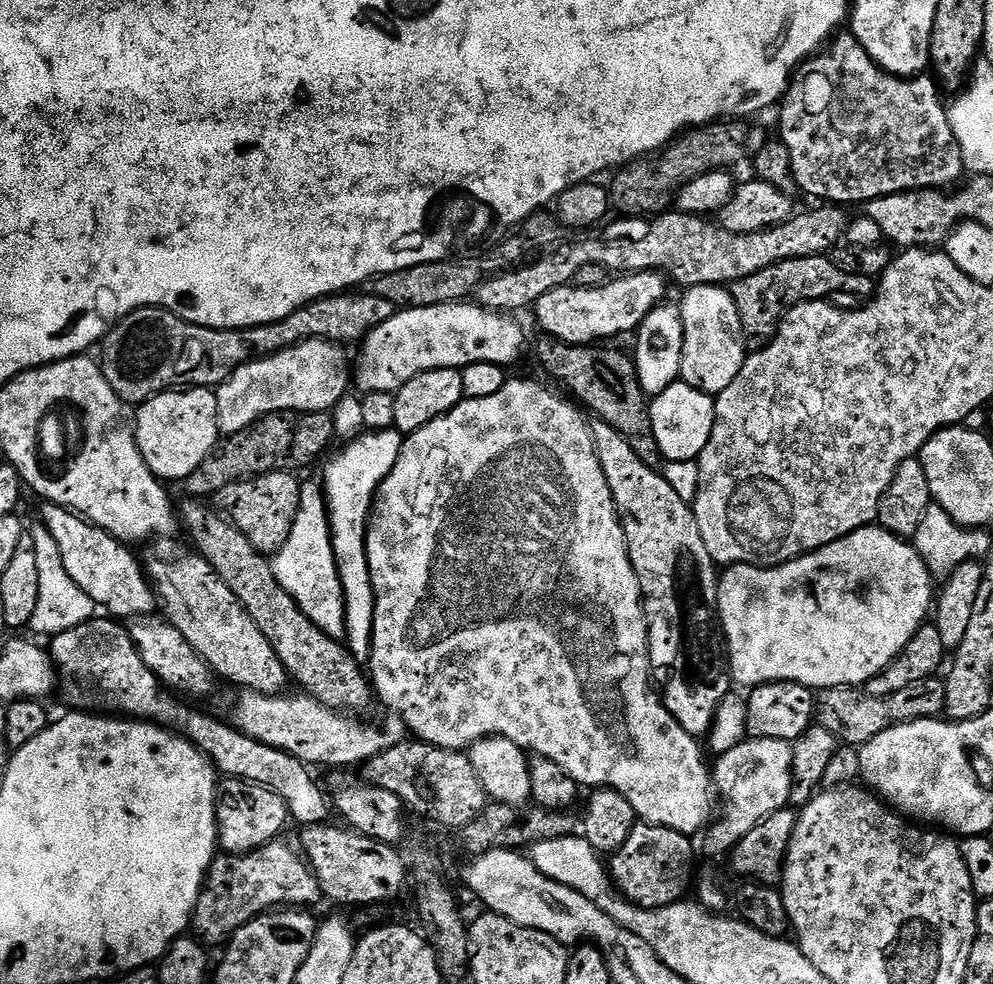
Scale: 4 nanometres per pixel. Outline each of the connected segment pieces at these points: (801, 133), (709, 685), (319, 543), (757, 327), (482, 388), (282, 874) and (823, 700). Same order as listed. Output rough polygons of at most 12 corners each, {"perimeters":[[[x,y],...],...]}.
{"perimeters":[[[851,31],[778,105],[790,176],[832,206],[966,172],[931,75]],[[591,425],[666,710],[697,738],[733,691],[693,505]],[[300,485],[274,578],[343,641],[344,591],[324,486]],[[828,254],[783,260],[730,285],[749,337],[775,336],[799,304],[871,293]],[[472,302],[397,310],[354,356],[361,393],[458,368],[465,399],[508,379],[524,332]],[[295,847],[217,855],[192,913],[223,945],[273,910],[325,899]],[[944,680],[874,698],[826,688],[815,723],[859,746],[896,724],[939,717]]]}

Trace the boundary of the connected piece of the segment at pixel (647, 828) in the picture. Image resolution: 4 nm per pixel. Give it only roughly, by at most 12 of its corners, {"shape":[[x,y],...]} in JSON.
{"shape":[[638,822],[610,860],[615,891],[640,908],[681,903],[692,843]]}

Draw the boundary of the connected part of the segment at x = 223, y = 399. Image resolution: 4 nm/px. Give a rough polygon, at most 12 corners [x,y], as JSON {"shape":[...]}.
{"shape":[[330,340],[238,366],[215,389],[224,436],[275,412],[328,412],[350,388]]}

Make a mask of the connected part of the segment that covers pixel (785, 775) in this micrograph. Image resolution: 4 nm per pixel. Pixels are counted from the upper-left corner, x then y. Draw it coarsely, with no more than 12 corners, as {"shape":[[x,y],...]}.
{"shape":[[745,738],[715,762],[728,821],[703,833],[731,853],[792,799],[792,745]]}

